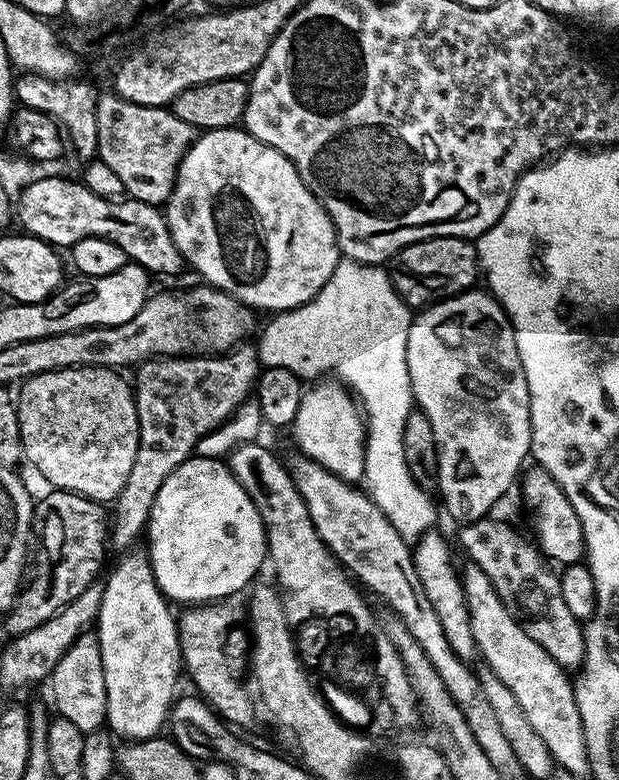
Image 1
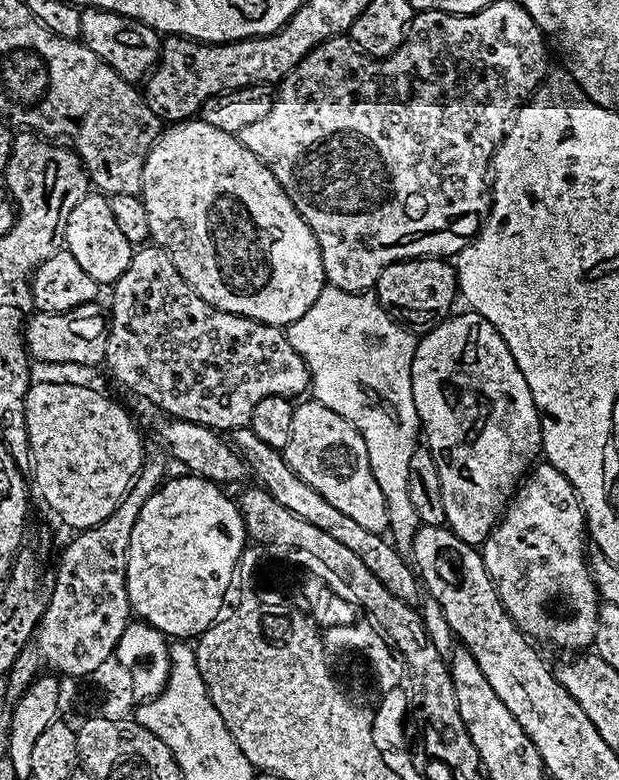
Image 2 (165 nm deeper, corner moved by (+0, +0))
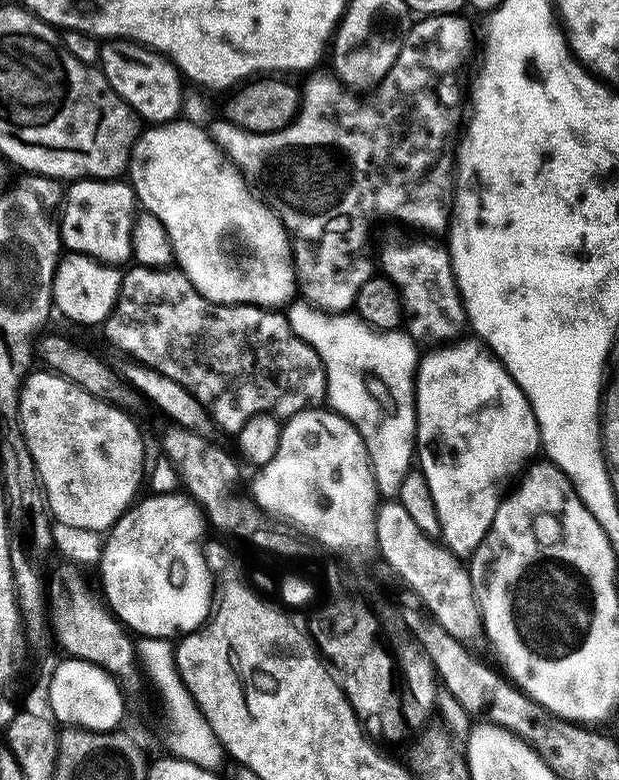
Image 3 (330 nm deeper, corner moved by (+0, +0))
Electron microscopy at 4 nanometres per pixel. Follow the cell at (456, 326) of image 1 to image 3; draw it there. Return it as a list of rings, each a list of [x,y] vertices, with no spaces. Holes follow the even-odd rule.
[[[464,339],[433,347],[425,351],[428,353],[421,360],[419,357],[416,369],[414,452],[418,457],[419,471],[424,473],[426,482],[430,482],[434,506],[438,506],[439,539],[455,556],[468,558],[480,545],[482,538],[486,538],[506,489],[521,475],[525,465],[537,455],[535,452],[541,451],[542,445],[534,410],[524,391],[504,369],[503,362],[479,339]]]

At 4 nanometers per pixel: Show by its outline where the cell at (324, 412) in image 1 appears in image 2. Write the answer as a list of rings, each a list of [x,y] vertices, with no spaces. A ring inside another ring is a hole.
[[[308,398],[305,404],[297,403],[290,442],[282,453],[288,465],[332,506],[354,518],[366,530],[383,533],[387,529],[386,498],[382,498],[382,489],[374,482],[366,442],[349,420],[315,398]]]

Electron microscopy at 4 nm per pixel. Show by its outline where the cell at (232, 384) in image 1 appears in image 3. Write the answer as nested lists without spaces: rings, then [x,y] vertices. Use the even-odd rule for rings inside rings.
[[[132,266],[127,271],[120,282],[120,296],[104,321],[102,331],[118,351],[125,352],[122,353],[125,357],[180,383],[207,409],[221,433],[239,433],[241,426],[259,412],[272,412],[280,408],[279,415],[287,418],[325,403],[328,376],[324,373],[324,363],[303,336],[294,331],[283,311],[254,304],[216,304],[213,300],[207,300],[192,285],[187,274],[176,266]]]

